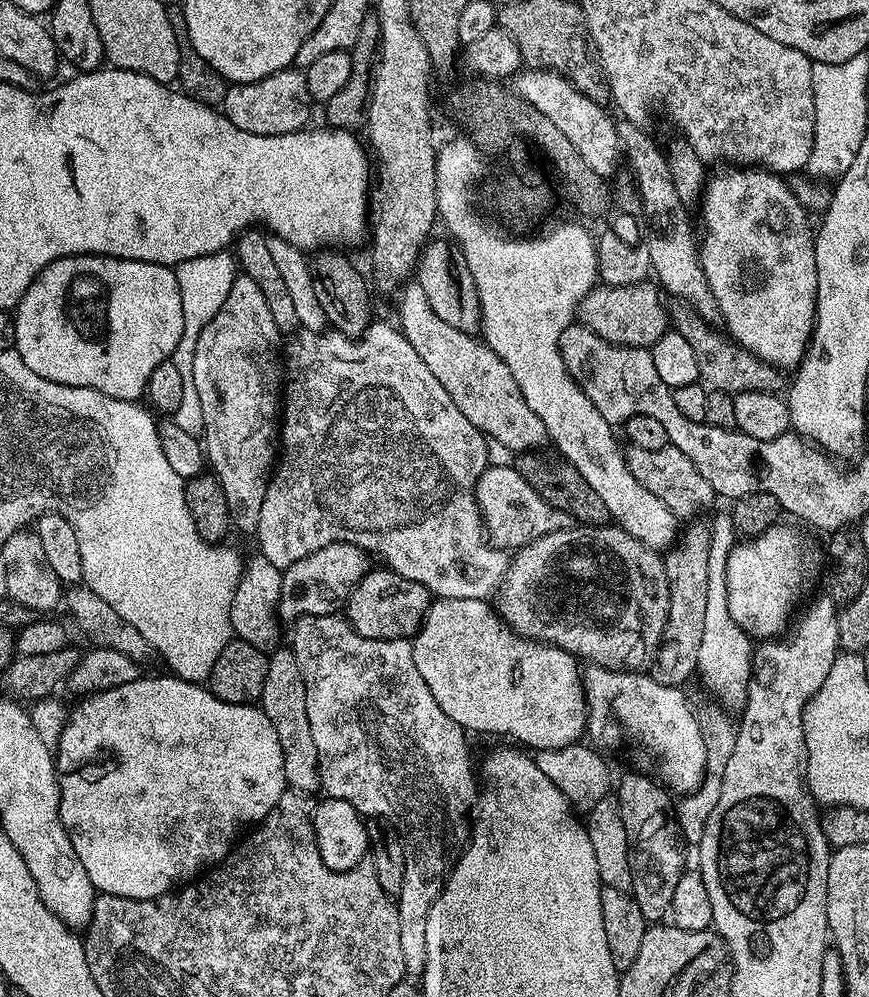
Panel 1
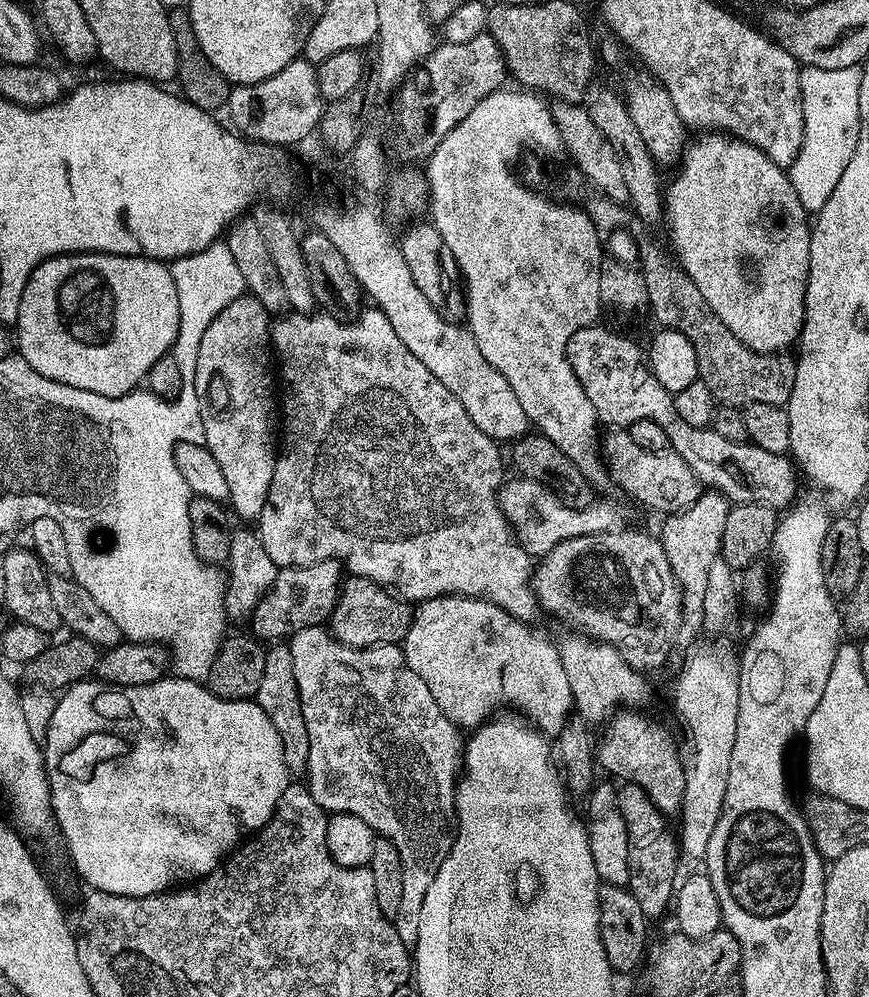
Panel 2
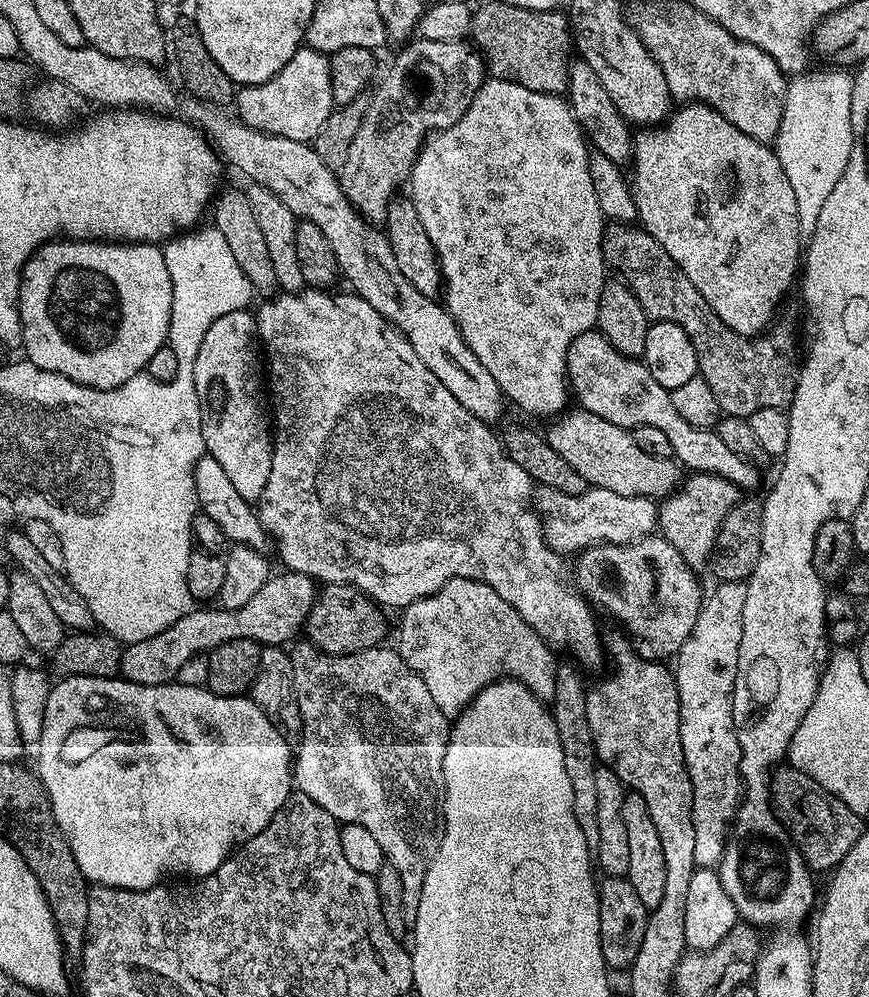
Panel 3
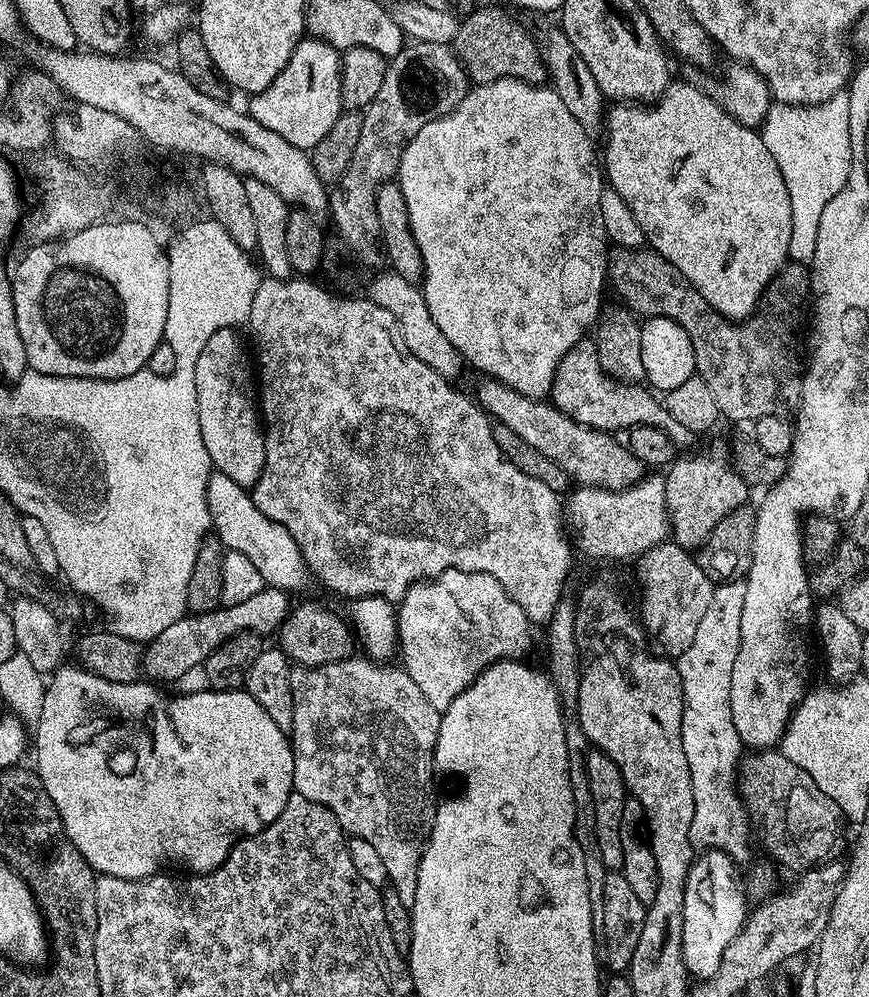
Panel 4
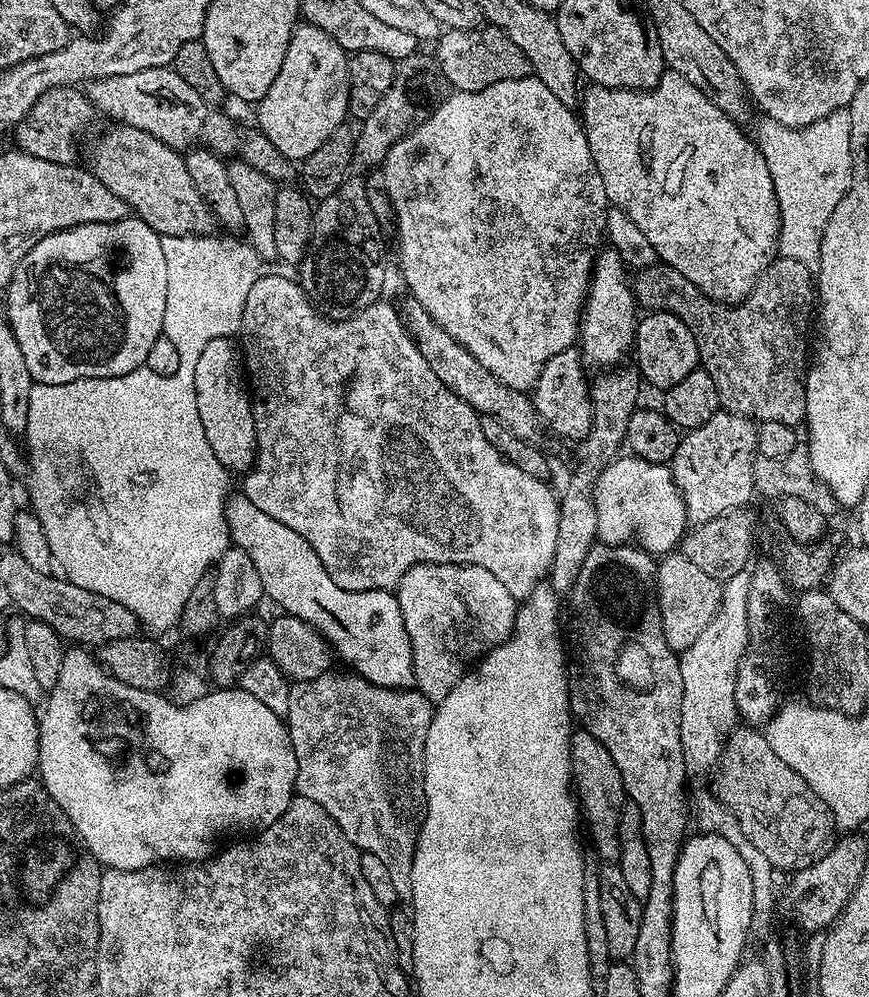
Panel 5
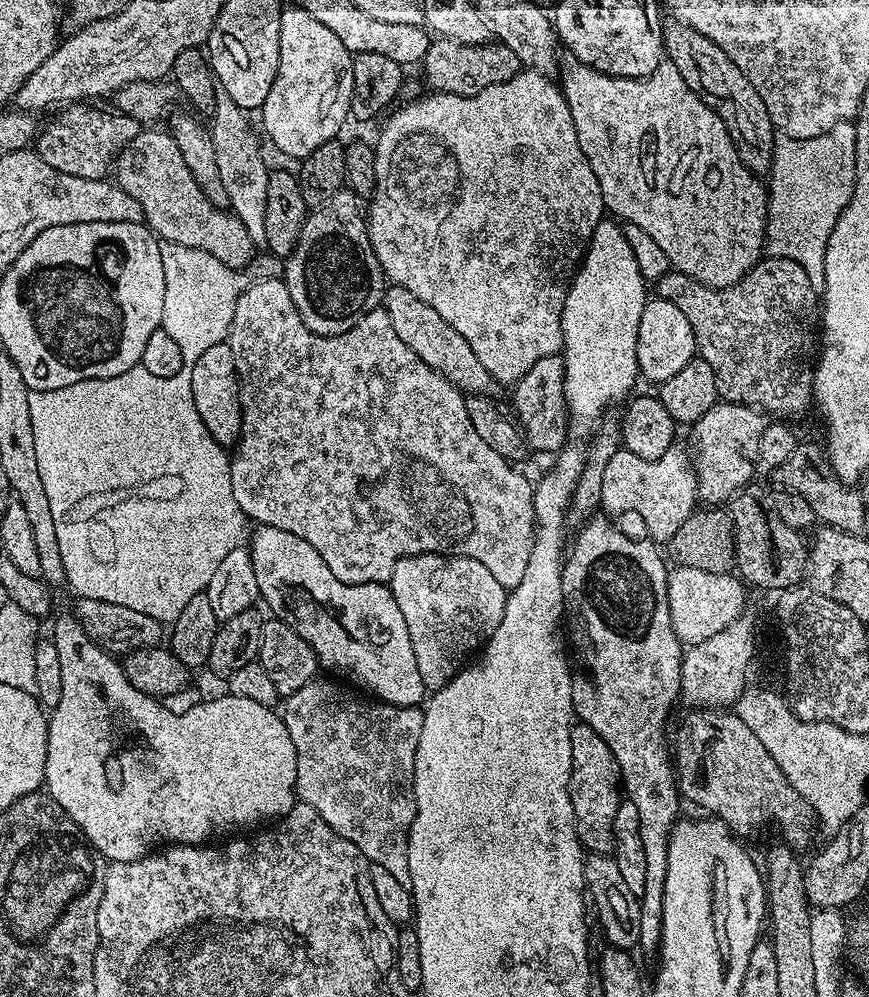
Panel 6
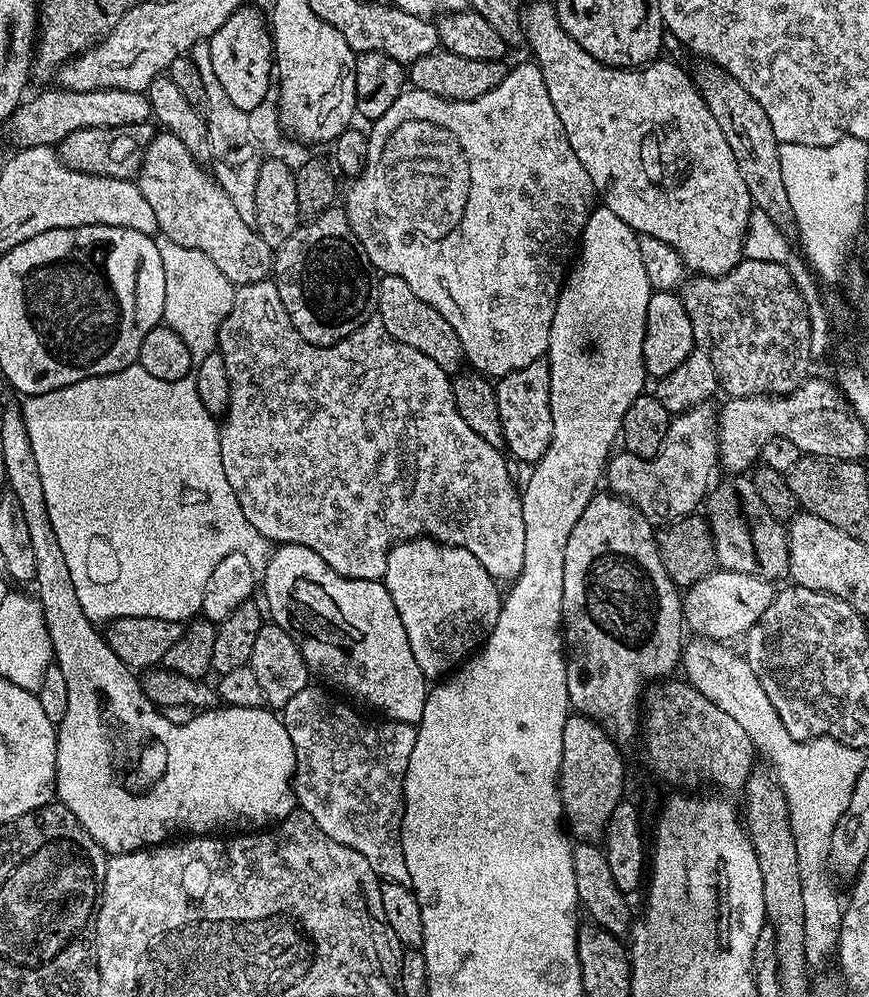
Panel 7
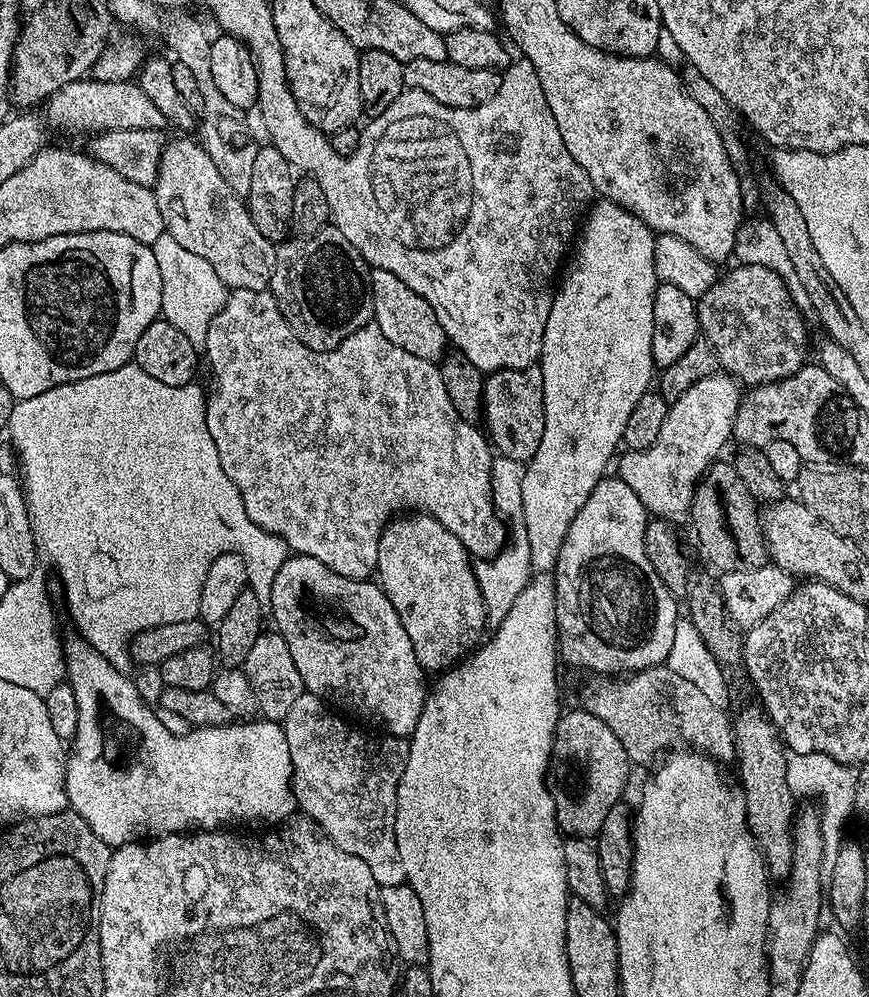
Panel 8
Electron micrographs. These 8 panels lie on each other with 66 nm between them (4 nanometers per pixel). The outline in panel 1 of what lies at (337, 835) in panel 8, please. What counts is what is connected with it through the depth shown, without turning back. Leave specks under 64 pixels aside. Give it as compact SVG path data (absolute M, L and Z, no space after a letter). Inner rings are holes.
M333 614L331 616L303 616L298 618L291 625L292 641L290 647L294 658L298 658L298 666L302 666L302 678L306 682L306 718L310 718L310 734L314 737L314 746L318 749L318 770L320 771L320 788L323 795L329 800L341 800L342 802L350 802L350 806L354 806L354 810L358 810L361 816L365 818L375 818L380 822L387 822L389 825L395 826L401 838L404 840L404 852L407 854L406 858L406 882L402 886L402 894L395 901L394 907L398 910L398 926L396 927L394 938L398 942L402 942L402 958L404 959L405 973L416 974L423 973L424 963L426 962L426 914L430 914L430 906L434 902L434 898L444 888L444 881L448 879L449 872L452 871L452 866L459 858L460 853L464 851L464 845L468 843L468 833L470 831L470 813L474 807L476 793L478 791L478 776L474 771L474 764L472 768L472 756L468 753L468 740L464 728L458 726L458 722L454 722L450 718L446 718L446 714L442 714L442 706L438 706L438 701L434 699L434 694L430 694L430 686L426 686L426 681L423 680L422 674L418 674L418 666L414 666L414 650L408 640L371 640L370 638L362 638L362 634L358 634L348 623L343 615Z

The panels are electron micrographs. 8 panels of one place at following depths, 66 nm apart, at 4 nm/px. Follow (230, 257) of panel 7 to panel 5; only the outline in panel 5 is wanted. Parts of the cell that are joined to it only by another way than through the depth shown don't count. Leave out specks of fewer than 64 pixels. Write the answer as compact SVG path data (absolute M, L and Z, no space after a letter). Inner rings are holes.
M113 123L112 128L105 130L101 136L92 140L88 148L87 171L97 176L106 186L106 190L118 194L122 202L141 220L146 222L159 236L202 236L211 233L214 228L214 217L204 196L194 190L194 182L190 182L190 173L186 170L183 155L177 149L163 144L154 134L146 134L146 130L138 130L129 124Z

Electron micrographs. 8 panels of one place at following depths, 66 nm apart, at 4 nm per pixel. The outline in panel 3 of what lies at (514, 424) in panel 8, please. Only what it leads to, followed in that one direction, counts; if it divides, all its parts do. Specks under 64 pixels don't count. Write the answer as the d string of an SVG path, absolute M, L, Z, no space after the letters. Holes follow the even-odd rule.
M599 330L578 334L578 338L570 342L566 370L571 395L583 411L598 414L598 418L606 418L606 422L629 430L643 424L658 426L658 430L670 438L672 456L685 469L692 468L688 470L693 473L709 472L718 478L726 478L741 490L759 486L760 472L756 469L759 467L753 461L731 452L714 430L690 426L690 422L674 410L671 391L658 386L643 359L624 356Z

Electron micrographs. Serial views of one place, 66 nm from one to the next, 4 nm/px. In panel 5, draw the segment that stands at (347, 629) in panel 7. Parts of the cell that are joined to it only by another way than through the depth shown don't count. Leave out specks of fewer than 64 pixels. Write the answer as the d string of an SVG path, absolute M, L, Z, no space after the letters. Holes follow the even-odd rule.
M242 494L229 495L225 506L226 532L235 547L246 550L250 554L250 562L254 562L254 570L258 570L258 578L262 578L264 595L280 607L281 613L300 618L314 631L324 637L328 647L337 657L340 656L349 664L353 673L366 678L374 686L383 688L411 689L416 683L414 666L412 665L412 647L410 634L406 634L406 622L402 618L402 606L398 598L388 590L342 590L330 574L326 574L326 566L322 566L322 558L314 554L314 546L302 538L295 530L290 530L278 518L270 518L270 514L258 510L250 498Z

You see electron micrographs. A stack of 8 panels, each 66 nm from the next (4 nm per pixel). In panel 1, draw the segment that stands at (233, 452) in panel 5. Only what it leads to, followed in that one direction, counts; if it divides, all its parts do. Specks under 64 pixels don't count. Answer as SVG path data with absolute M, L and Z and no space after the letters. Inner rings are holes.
M240 274L237 275L230 294L226 294L226 302L222 302L222 310L218 310L218 314L214 314L214 318L210 318L210 322L202 330L202 334L198 334L196 349L190 353L192 373L194 374L194 390L198 390L198 402L202 402L202 422L204 423L202 443L206 449L206 460L211 471L218 477L222 490L226 494L226 506L230 510L232 524L248 534L256 531L258 514L262 514L262 498L266 498L268 481L278 460L278 437L282 432L281 425L278 423L282 416L282 356L280 353L282 340L280 344L280 339L282 339L280 327L274 322L274 314L270 314L270 305L266 303L266 297L262 295L262 290L258 290L258 282L254 282L254 278Z

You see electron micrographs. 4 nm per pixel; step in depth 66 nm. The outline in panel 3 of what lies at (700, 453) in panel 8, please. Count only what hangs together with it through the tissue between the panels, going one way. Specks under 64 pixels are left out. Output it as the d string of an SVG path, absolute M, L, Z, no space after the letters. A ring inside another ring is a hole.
M589 487L580 496L562 494L553 488L537 491L534 496L534 508L541 524L544 525L544 538L555 552L561 554L579 554L595 544L633 544L643 536L651 536L658 528L658 504L655 499L646 497L622 497L611 490Z

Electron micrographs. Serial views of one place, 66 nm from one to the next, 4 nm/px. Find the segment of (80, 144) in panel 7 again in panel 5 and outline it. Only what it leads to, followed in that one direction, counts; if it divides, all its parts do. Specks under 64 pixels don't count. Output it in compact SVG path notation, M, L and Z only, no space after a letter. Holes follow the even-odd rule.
M79 87L55 88L42 94L42 98L28 111L28 115L15 125L15 147L46 162L75 165L76 143L79 142L80 135L91 126L92 119L97 119L97 116L92 101Z

